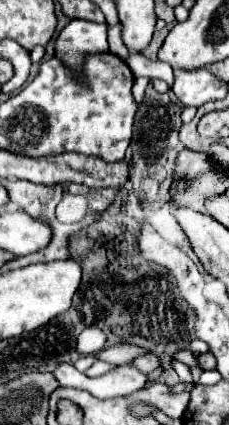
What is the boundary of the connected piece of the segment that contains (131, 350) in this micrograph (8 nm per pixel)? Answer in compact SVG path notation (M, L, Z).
M117 344L117 346L113 346L113 348L101 350L101 352L97 354L97 358L121 366L121 364L129 364L129 362L133 362L135 358L145 356L145 354L151 354L151 350L135 346L135 344Z

